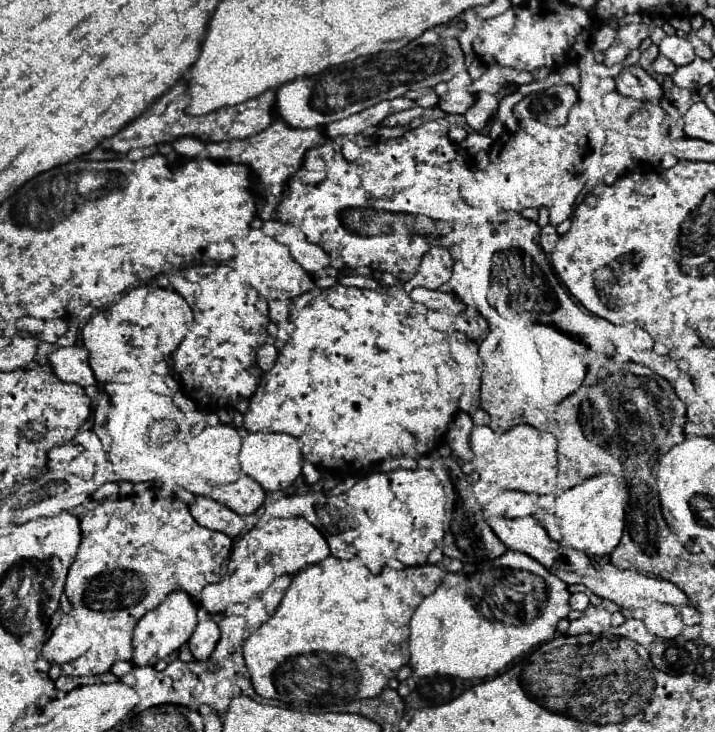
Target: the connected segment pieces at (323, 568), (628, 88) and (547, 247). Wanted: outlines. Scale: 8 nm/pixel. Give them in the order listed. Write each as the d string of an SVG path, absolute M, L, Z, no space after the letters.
M328 557L296 573L276 613L252 629L242 645L242 655L254 691L262 697L284 701L288 707L298 711L324 709L332 705L346 705L354 699L378 697L388 679L396 677L398 669L408 661L408 621L414 609L424 597L436 591L444 575L446 571L432 563L406 567L404 571L386 567L380 575L374 575L356 557L348 561Z
M638 65L622 67L622 71L614 77L614 89L616 93L636 101L660 101L662 97L660 84Z
M546 225L546 227L542 229L542 233L540 233L540 245L542 245L542 249L550 255L550 253L554 251L556 243L558 243L558 233L556 233L556 229L554 229L552 225Z

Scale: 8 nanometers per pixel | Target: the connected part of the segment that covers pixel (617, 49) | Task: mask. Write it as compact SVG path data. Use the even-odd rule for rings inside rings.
M612 43L610 47L608 47L608 51L604 53L604 63L606 65L616 65L616 63L622 63L624 59L626 59L626 55L628 55L630 51L622 45L622 43Z

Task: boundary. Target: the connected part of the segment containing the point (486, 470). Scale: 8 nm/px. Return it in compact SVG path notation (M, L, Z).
M516 425L502 433L494 449L478 465L478 473L484 481L490 481L502 489L518 489L534 495L550 495L556 489L558 477L558 453L556 437L548 431L532 425Z

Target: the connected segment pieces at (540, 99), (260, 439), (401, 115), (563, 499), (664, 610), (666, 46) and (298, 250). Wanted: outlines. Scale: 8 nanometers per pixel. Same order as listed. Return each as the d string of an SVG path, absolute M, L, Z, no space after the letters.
M554 85L538 93L524 95L512 107L512 119L536 119L546 125L558 127L566 121L566 115L574 101L578 99L576 87L572 85Z
M246 433L246 437L242 439L240 465L244 475L252 477L264 491L286 489L302 475L304 459L300 455L300 449L300 439L286 433Z
M410 107L406 111L398 111L398 113L390 113L382 125L388 125L388 127L408 127L412 119L420 117L422 115L422 109L420 107Z
M596 473L570 489L558 491L558 497L552 503L552 511L560 523L564 543L572 549L580 549L586 555L602 557L610 553L626 530L628 500L629 493L625 485L614 481L614 477L608 473Z
M652 605L644 609L644 623L648 631L660 639L676 639L684 631L684 621L680 617L680 609L674 605Z
M666 35L660 43L660 53L666 55L672 63L676 65L686 65L688 61L692 61L696 55L688 43L686 37L676 37L676 35Z
M294 241L290 247L290 257L310 275L316 275L322 267L328 265L328 255L318 247L308 241Z

